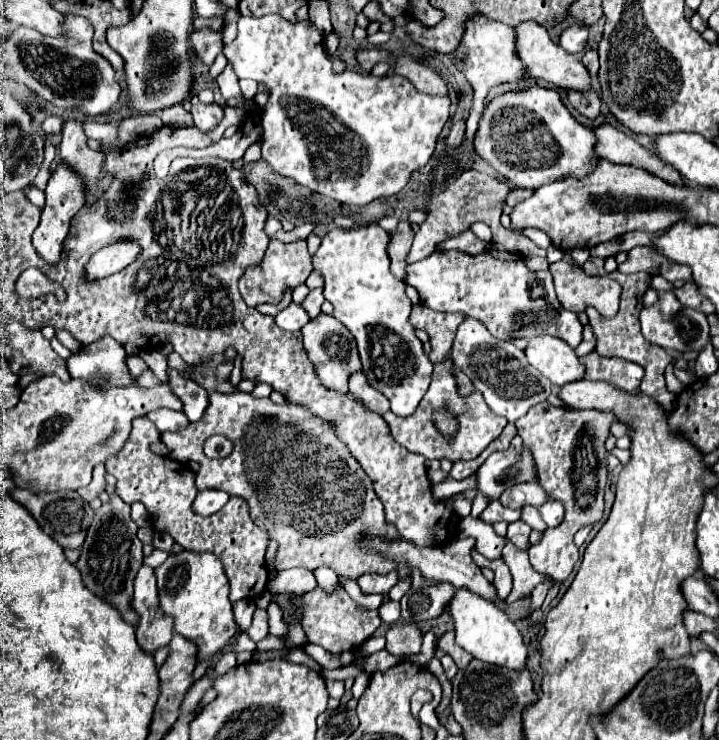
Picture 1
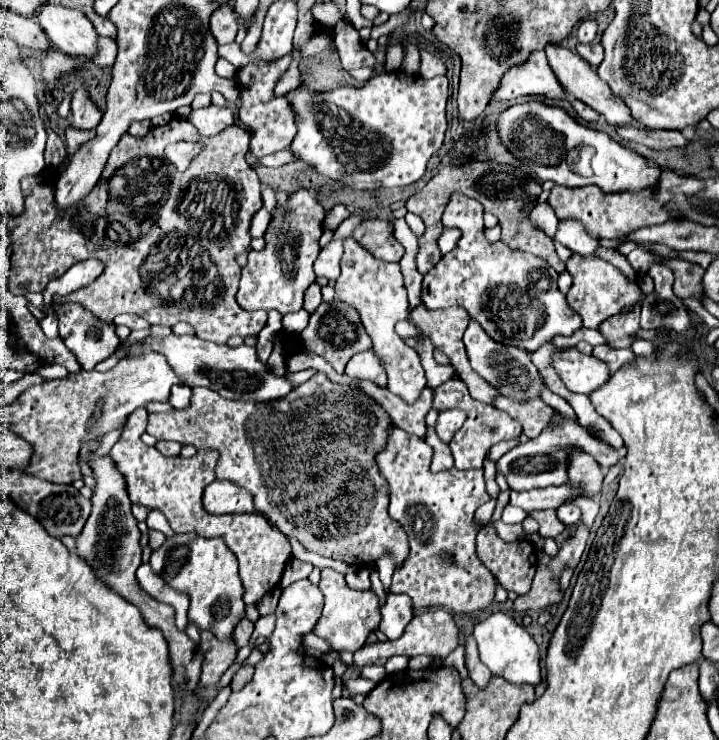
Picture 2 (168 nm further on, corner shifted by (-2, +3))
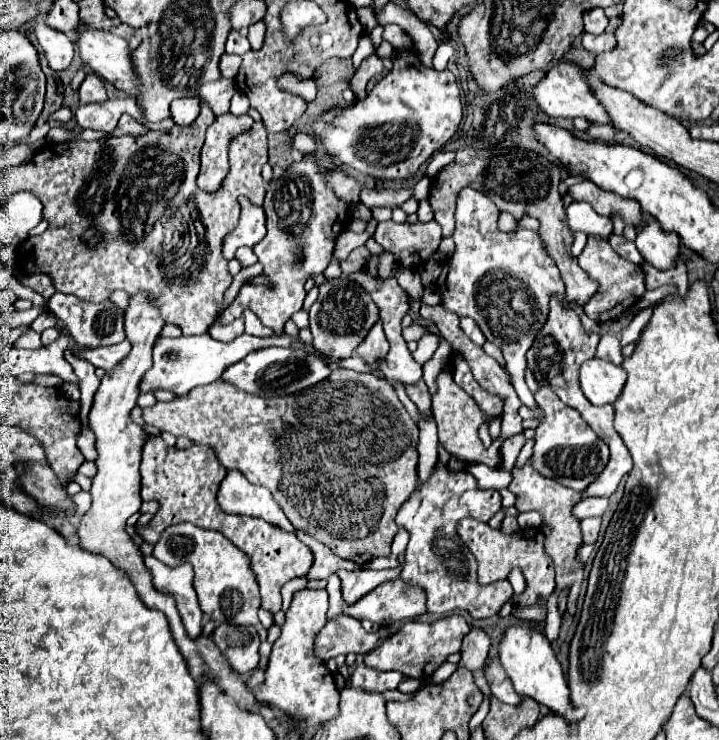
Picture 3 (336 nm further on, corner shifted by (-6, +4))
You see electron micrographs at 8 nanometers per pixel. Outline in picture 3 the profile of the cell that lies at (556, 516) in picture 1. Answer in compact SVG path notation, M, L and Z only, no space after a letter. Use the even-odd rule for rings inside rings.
M588 496L576 506L574 514L576 514L578 520L582 520L582 518L588 518L588 516L602 516L606 512L606 508L608 508L608 498Z

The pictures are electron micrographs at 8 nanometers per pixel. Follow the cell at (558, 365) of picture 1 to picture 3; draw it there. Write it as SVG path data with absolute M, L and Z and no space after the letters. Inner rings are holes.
M592 358L580 368L580 386L594 406L614 404L626 384L626 370L612 362Z

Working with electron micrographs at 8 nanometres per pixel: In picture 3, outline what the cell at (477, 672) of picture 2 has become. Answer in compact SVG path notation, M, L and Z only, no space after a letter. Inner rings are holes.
M494 660L484 670L484 674L486 674L486 680L488 680L490 688L492 688L492 696L494 698L498 698L498 700L502 700L504 704L510 704L510 706L518 706L522 702L522 696L516 694L514 686L512 686L512 682L508 678L508 674L500 666L500 660Z

